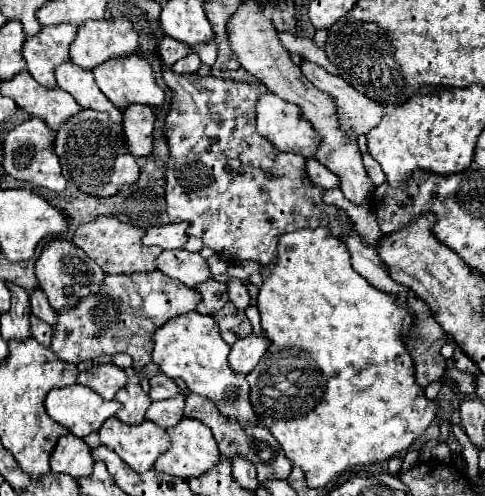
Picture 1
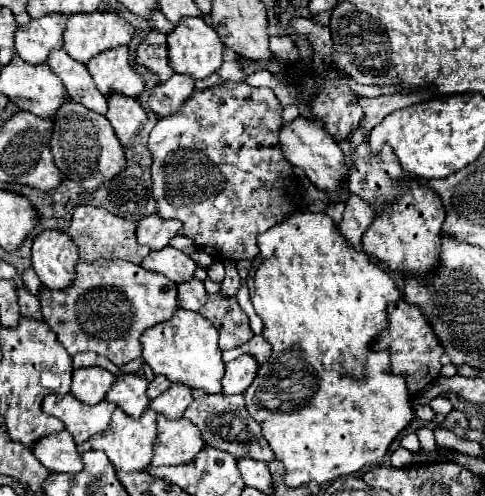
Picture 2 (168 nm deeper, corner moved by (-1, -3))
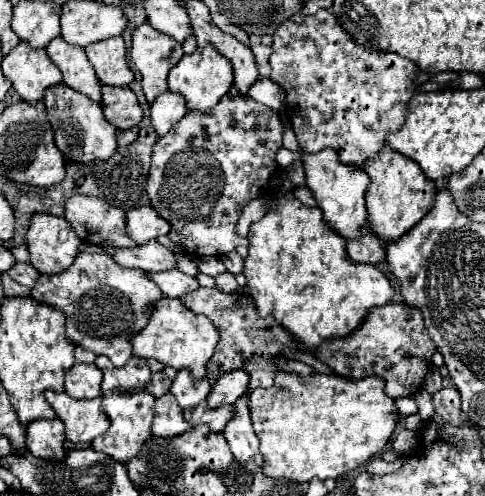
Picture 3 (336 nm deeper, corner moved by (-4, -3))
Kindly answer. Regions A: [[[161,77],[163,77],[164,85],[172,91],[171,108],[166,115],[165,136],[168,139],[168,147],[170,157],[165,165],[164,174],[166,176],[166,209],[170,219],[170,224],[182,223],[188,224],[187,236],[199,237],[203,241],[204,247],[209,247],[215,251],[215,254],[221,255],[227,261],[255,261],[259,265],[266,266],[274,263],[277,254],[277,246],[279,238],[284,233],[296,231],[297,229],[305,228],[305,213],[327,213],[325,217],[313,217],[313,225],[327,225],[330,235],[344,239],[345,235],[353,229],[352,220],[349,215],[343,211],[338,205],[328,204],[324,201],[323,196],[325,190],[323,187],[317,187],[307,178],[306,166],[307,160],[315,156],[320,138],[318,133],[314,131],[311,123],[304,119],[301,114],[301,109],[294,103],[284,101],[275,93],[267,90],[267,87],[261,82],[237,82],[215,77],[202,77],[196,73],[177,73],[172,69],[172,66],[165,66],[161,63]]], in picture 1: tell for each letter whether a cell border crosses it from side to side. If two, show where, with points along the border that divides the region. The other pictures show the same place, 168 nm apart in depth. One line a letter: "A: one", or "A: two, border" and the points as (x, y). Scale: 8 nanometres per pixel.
A: two, border (267, 91), (256, 100), (256, 132), (277, 151), (296, 152), (307, 159)

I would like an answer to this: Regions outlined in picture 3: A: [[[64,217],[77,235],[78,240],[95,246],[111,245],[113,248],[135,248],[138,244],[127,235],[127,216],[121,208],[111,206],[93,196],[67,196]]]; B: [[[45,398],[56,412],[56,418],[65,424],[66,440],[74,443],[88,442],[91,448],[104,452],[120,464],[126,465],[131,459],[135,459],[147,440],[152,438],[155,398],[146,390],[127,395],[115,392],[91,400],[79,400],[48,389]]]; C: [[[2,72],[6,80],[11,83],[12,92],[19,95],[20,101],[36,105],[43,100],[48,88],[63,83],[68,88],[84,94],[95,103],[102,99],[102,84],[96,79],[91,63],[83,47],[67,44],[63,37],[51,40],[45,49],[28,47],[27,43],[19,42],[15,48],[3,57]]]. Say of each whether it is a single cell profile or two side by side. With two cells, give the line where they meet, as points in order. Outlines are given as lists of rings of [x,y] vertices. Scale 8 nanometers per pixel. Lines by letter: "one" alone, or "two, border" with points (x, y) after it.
A: one
B: two, border (102, 397), (101, 408), (110, 425), (89, 442)
C: two, border (45, 49), (50, 61), (59, 70), (62, 82)

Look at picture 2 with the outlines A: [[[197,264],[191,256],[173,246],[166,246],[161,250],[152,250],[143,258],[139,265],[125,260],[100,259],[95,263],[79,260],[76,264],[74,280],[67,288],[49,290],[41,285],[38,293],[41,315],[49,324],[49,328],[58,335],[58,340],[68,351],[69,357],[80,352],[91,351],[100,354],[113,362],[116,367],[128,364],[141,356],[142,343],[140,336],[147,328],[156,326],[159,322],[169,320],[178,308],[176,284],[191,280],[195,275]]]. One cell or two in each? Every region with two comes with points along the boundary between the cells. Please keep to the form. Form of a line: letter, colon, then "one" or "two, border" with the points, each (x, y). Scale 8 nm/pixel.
A: two, border (139, 265), (148, 271), (164, 275), (176, 283)

